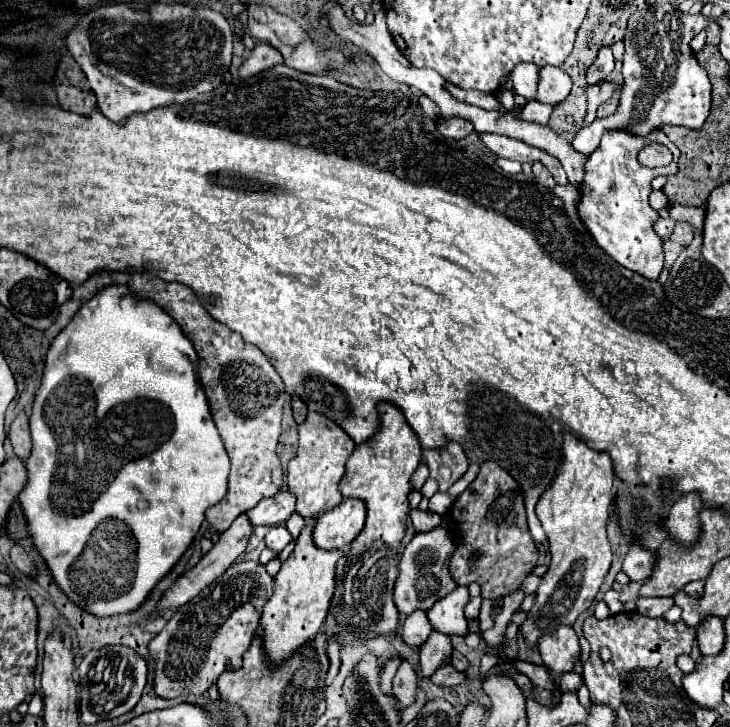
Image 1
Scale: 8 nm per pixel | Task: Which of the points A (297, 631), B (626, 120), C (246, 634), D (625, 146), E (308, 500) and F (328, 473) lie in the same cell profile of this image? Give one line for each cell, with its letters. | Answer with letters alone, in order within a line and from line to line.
A
B
C
D
E F

